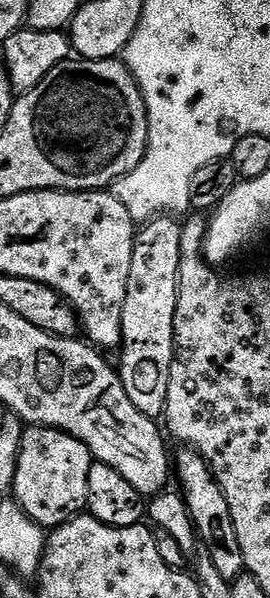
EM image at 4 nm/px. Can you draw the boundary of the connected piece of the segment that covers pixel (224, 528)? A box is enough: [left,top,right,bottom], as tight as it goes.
[173,447,245,581]

